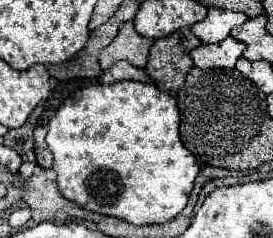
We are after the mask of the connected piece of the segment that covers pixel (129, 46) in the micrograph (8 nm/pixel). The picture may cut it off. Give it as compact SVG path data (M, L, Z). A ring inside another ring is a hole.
M124 22L118 30L118 36L100 54L102 70L108 70L118 60L126 60L136 68L144 68L152 42L154 40L140 36L134 30L134 22Z

